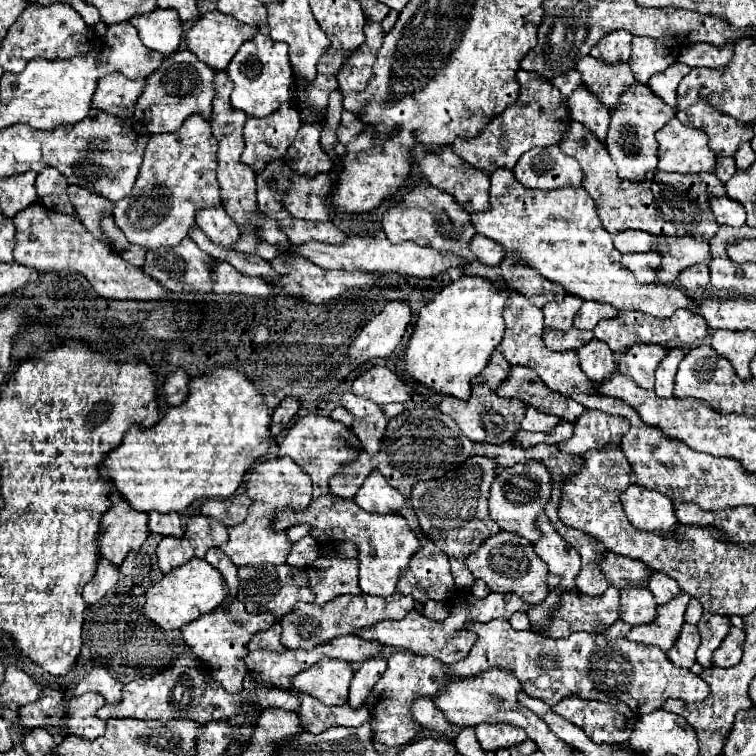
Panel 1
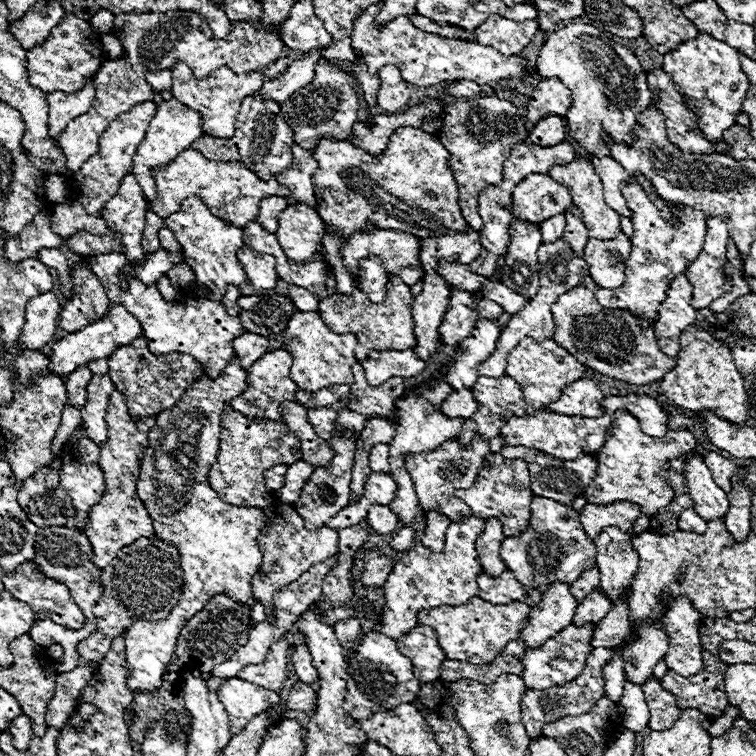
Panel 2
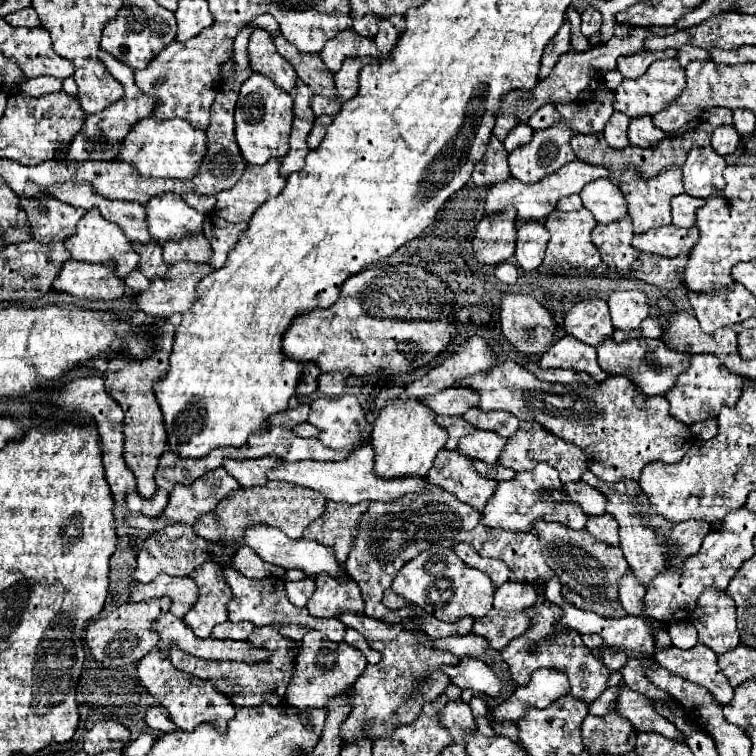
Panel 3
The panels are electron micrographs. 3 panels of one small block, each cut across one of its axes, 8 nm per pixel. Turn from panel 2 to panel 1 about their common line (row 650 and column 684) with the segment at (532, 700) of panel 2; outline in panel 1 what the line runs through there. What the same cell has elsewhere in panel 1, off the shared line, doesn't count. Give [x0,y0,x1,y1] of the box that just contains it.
[626,592,690,652]

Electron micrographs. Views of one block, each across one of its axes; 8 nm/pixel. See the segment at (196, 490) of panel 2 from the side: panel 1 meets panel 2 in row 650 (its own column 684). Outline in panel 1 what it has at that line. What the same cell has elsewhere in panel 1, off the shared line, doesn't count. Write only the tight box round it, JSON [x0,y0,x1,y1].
[656,118,716,174]

